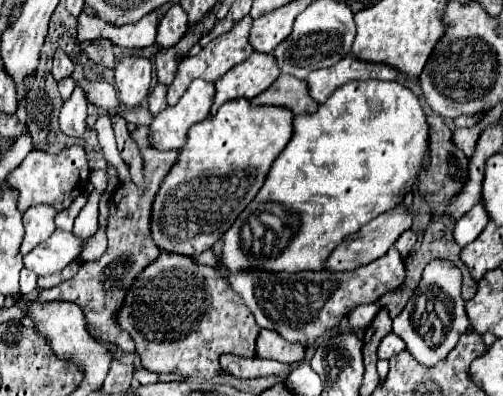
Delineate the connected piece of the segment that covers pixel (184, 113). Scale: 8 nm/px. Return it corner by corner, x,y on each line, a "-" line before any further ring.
195,79
177,105
157,113
149,125
149,143
159,151
179,151
191,125
207,119
215,95
213,83

